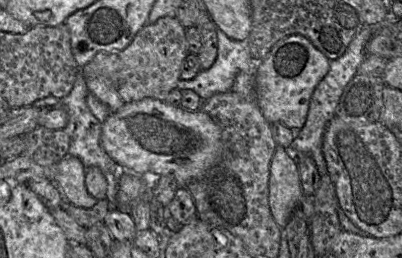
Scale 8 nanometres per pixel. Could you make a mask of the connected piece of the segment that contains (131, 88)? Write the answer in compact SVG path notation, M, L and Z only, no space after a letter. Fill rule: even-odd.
M162 17L153 24L146 23L125 49L96 54L81 68L81 73L84 78L103 76L111 80L124 103L144 98L164 101L176 88L183 61L188 55L185 30L176 17Z

